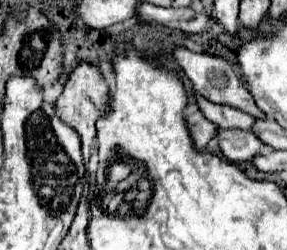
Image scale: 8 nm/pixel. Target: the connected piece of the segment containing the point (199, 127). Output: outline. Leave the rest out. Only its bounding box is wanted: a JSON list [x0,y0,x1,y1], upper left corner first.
[186,111,218,151]

